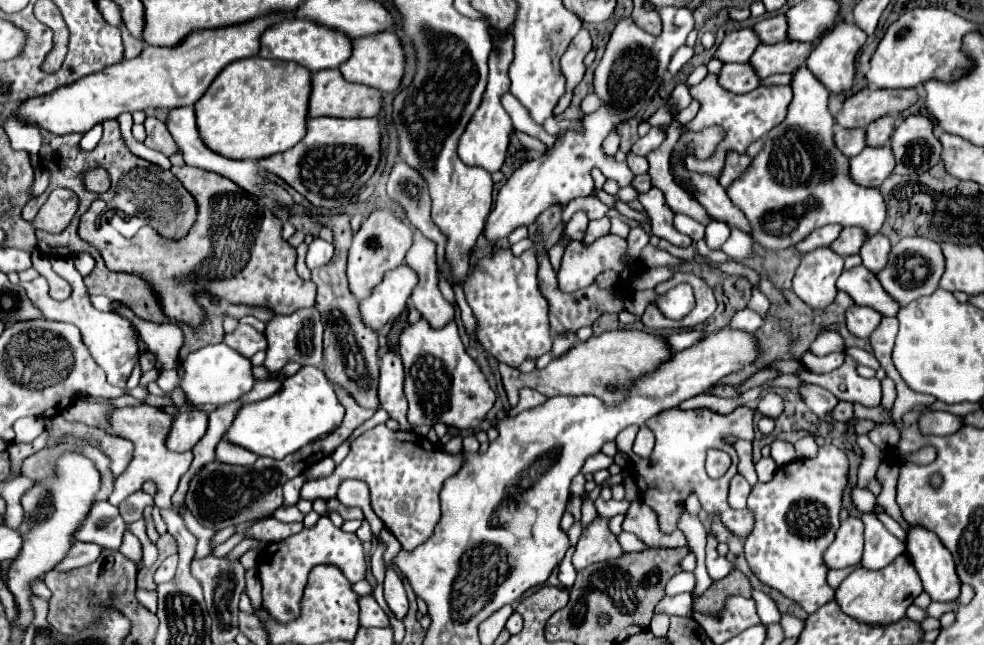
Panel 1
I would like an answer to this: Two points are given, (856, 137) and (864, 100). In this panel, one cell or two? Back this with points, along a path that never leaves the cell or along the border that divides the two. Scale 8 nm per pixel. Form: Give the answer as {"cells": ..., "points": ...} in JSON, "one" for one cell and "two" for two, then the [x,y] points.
{"cells":"two","points":[[838,124],[840,126],[843,126],[844,128],[849,129],[866,129]]}

